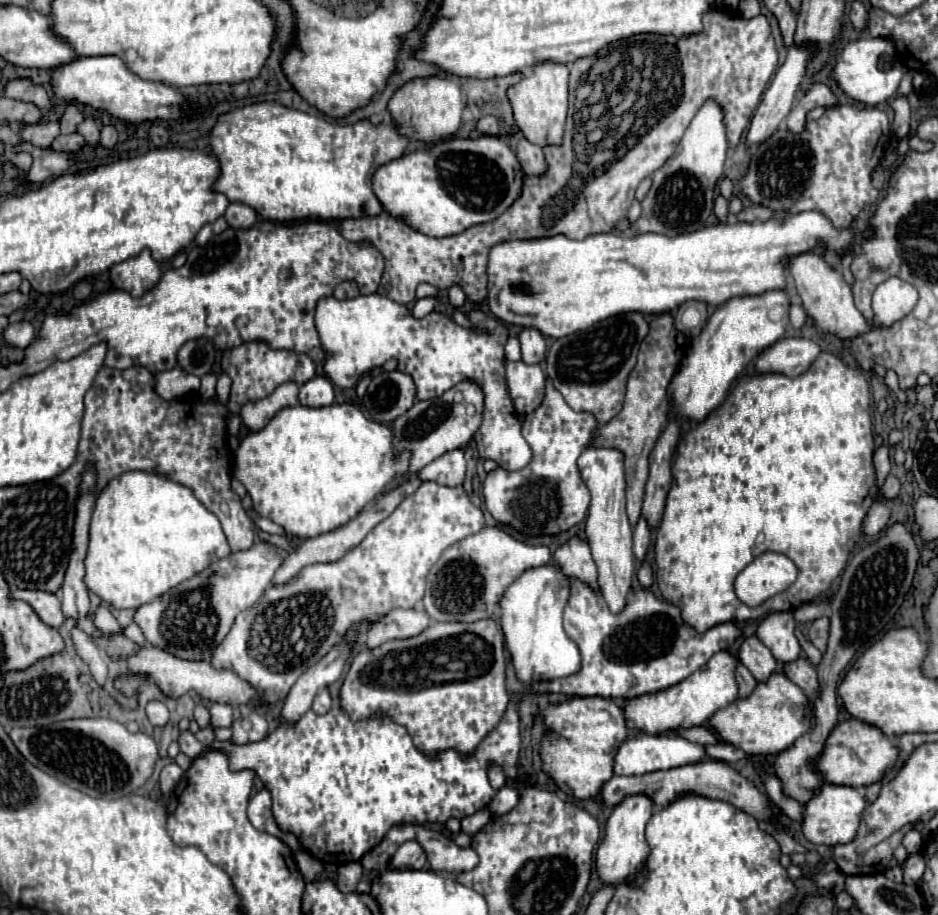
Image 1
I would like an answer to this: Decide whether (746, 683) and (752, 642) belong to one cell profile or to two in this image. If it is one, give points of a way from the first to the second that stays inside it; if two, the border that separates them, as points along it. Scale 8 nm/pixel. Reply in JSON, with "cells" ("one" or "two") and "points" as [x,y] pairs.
{"cells":"two","points":[[737,658],[742,661],[742,664],[748,668],[757,681]]}

